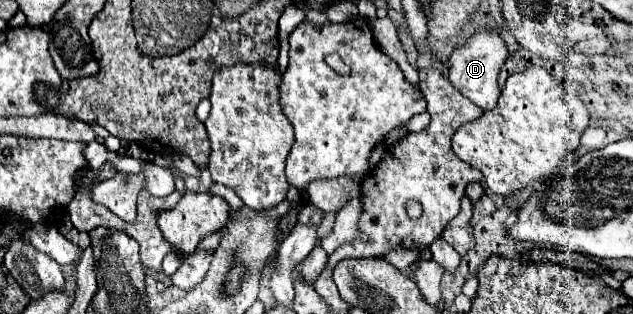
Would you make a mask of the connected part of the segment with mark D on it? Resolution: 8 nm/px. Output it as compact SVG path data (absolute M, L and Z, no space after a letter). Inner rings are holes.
M482 30L474 34L474 38L466 46L454 50L450 58L450 82L454 84L456 90L460 90L466 98L470 98L476 106L480 106L482 110L492 110L492 106L496 106L498 96L500 96L496 76L506 58L508 58L508 50L506 50L504 40L496 32Z

